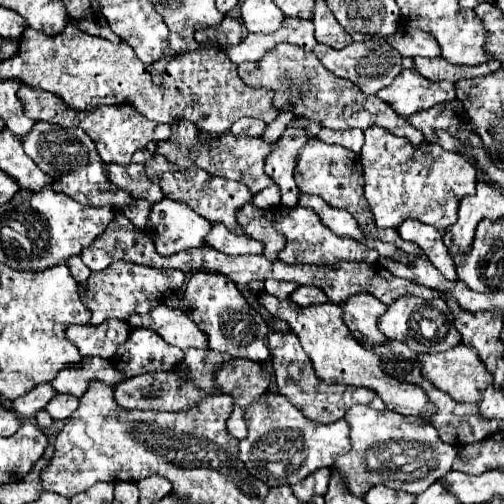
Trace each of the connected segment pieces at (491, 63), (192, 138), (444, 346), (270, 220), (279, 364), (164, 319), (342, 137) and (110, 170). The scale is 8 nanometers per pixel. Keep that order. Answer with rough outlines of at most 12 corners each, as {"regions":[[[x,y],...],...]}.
{"regions":[[[414,58],[414,68],[428,80],[486,76],[498,60],[480,66],[456,66],[444,58]],[[188,120],[156,152],[178,166],[238,180],[258,194],[272,144],[212,136]],[[418,296],[380,316],[384,336],[414,352],[460,344],[450,308]],[[238,210],[242,230],[264,244],[264,256],[276,260],[286,244],[274,230],[272,210]],[[272,332],[278,392],[306,418],[344,418],[374,390],[316,378],[292,332]],[[178,308],[134,314],[130,328],[150,328],[168,344],[208,348],[206,334]],[[322,128],[318,138],[360,152],[364,132],[358,128]],[[146,148],[132,156],[128,166],[106,164],[114,186],[132,198],[154,204],[164,198],[158,184],[150,182],[144,162]]]}

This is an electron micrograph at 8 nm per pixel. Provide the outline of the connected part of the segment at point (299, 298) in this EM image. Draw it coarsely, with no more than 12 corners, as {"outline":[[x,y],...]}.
{"outline":[[300,286],[290,298],[298,306],[328,302],[318,286]]}

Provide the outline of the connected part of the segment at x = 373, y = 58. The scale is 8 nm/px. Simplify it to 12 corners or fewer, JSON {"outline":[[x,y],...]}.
{"outline":[[384,38],[316,44],[330,72],[364,94],[390,86],[402,56]]}

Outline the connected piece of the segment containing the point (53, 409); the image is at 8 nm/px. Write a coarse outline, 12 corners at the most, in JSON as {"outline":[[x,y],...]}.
{"outline":[[58,394],[46,410],[54,420],[64,422],[80,404],[70,394]]}

